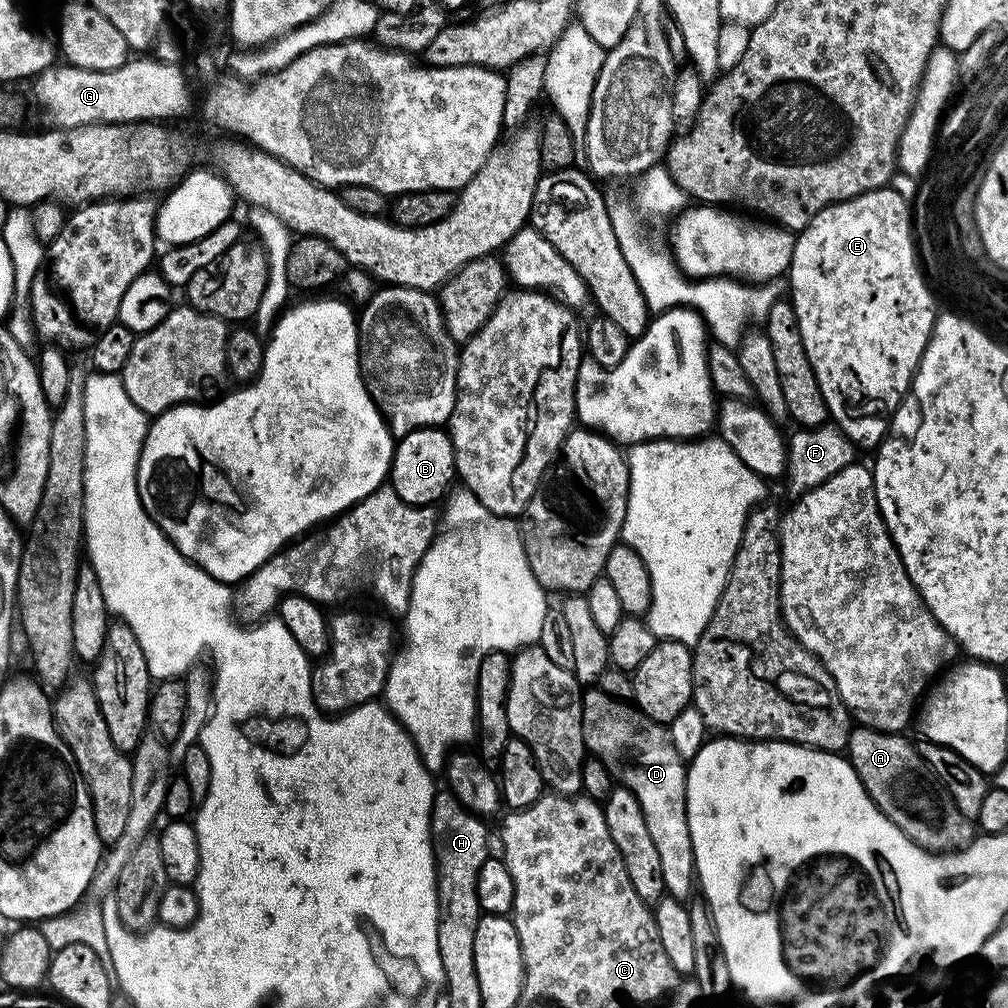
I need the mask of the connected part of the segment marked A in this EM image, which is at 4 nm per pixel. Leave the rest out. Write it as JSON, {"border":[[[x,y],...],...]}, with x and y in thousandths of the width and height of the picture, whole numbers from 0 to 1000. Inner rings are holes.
{"border":[[[860,720],[848,721],[841,732],[841,741],[839,743],[842,758],[851,768],[852,774],[855,775],[858,784],[861,786],[861,790],[864,793],[871,792],[873,794],[870,800],[873,803],[879,802],[883,806],[881,812],[895,822],[896,826],[903,830],[907,836],[915,839],[921,845],[949,844],[967,832],[968,821],[960,821],[960,829],[958,830],[958,819],[952,815],[952,812],[950,812],[950,808],[946,804],[942,808],[942,819],[927,825],[919,817],[915,817],[913,813],[889,806],[885,794],[879,790],[883,775],[889,775],[892,767],[897,762],[909,760],[910,752],[907,752],[907,750],[910,746],[908,739],[898,732],[899,730],[894,727],[873,726]]]}

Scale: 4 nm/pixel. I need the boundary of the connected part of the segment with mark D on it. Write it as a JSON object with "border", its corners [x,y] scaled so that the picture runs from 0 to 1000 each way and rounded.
{"border":[[[583,685],[577,693],[580,743],[599,757],[608,771],[629,788],[652,843],[659,884],[669,893],[682,894],[688,888],[690,869],[690,852],[683,818],[683,772],[680,755],[670,746],[664,723],[651,718],[630,701],[605,692],[600,687]]]}

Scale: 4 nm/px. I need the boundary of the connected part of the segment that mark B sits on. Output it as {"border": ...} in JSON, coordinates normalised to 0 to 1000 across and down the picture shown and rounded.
{"border":[[[436,424],[416,425],[392,439],[386,465],[387,482],[404,500],[417,503],[430,501],[431,496],[443,489],[442,484],[451,472],[451,448],[443,428]]]}

